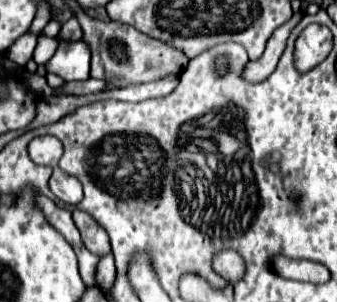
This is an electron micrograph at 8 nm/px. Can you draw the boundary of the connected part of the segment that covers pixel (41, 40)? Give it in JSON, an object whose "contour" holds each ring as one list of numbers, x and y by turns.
{"contour":[[39,33,39,37,37,37,37,47,35,47,35,53,33,53,33,59,37,61,37,65,47,63,47,61,53,57,55,49,57,49,57,41,55,41,53,37,47,37,47,35]]}

